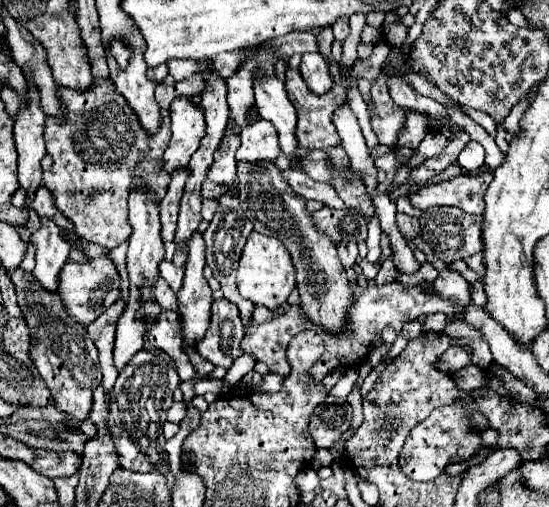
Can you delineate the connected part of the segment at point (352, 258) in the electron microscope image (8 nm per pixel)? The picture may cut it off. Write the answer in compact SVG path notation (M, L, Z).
M339 243L337 251L339 251L339 259L345 267L355 265L355 261L357 261L357 243Z

